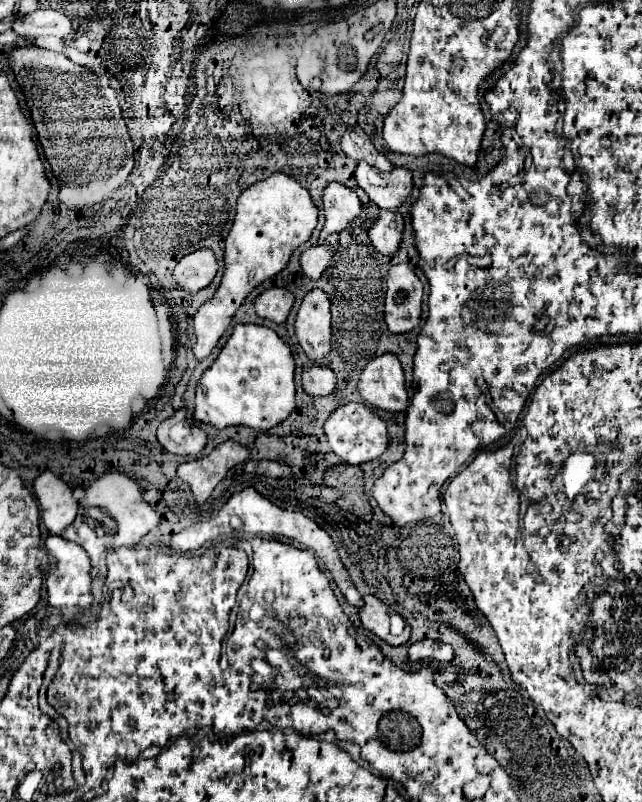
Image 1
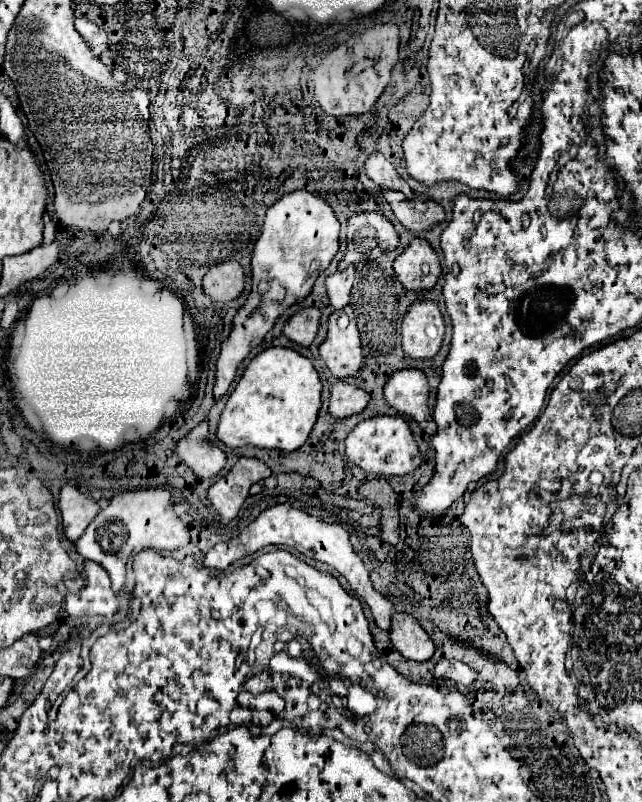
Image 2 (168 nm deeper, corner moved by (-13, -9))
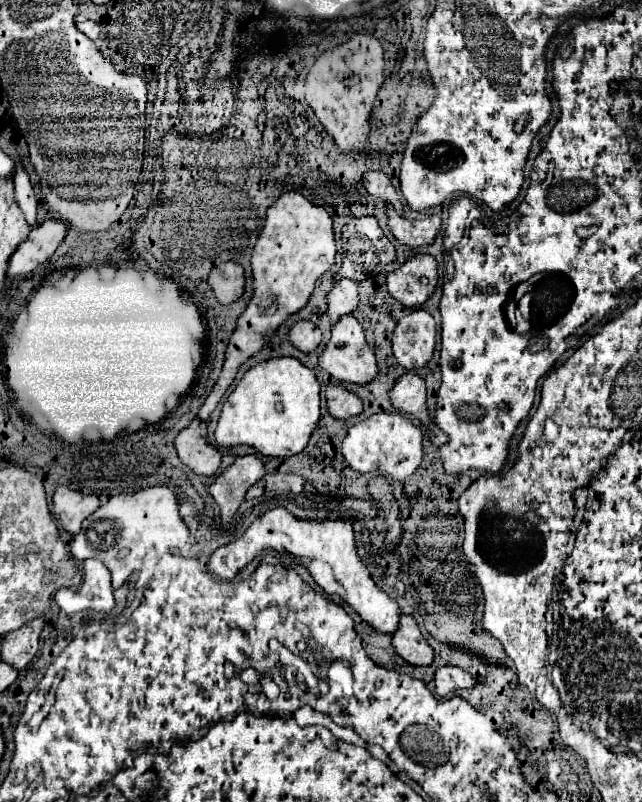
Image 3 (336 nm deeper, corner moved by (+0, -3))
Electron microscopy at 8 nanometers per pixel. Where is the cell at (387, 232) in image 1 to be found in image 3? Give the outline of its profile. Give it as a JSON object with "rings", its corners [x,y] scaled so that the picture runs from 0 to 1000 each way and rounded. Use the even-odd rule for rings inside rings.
{"rings":[[[667,317],[642,319],[623,337],[604,342],[604,364],[632,384],[654,384],[679,362],[679,324]]]}

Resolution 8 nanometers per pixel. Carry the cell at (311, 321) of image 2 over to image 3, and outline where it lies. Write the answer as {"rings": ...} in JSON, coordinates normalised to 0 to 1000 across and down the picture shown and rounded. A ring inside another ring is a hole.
{"rings":[[[467,399],[461,401],[461,406],[452,411],[452,426],[470,436],[470,439],[486,439],[498,431],[502,426],[502,414],[495,411],[495,406],[489,401],[480,399]]]}

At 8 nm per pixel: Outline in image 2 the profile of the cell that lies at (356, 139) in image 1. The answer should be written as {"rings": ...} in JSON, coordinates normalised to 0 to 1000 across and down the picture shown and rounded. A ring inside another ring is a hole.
{"rings":[[[578,190],[569,200],[569,212],[572,212],[572,219],[597,232],[597,234],[609,234],[609,237],[621,237],[628,239],[637,249],[643,249],[643,237],[637,234],[637,229],[618,217],[618,212],[612,209],[612,204],[593,192],[593,190]]]}

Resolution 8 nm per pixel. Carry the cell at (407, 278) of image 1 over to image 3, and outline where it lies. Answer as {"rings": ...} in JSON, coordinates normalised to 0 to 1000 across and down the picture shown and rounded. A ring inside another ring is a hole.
{"rings":[[[645,387],[632,392],[611,419],[611,436],[632,461],[660,459],[679,431],[679,401],[664,387]]]}

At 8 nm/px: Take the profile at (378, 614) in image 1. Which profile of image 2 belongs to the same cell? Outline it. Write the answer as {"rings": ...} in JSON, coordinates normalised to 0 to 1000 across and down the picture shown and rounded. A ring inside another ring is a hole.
{"rings":[[[612,766],[609,786],[606,786],[609,803],[618,813],[625,813],[634,823],[662,825],[674,818],[678,805],[665,788],[653,781],[653,776],[637,766]]]}

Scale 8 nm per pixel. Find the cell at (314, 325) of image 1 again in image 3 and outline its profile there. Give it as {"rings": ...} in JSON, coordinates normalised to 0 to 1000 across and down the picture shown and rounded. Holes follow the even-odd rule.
{"rings":[[[536,394],[530,401],[520,404],[517,409],[517,421],[511,431],[505,434],[498,444],[498,456],[517,469],[517,471],[533,471],[526,476],[545,476],[545,479],[573,479],[586,471],[589,456],[586,456],[586,444],[579,434],[570,429],[564,404],[551,394]]]}

